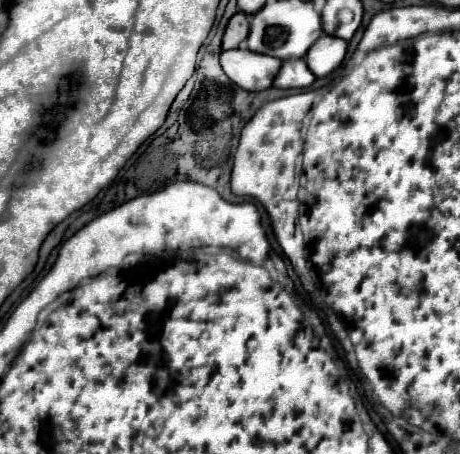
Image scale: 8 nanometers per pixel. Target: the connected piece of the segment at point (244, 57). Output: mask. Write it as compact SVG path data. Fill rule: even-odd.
M237 48L221 52L221 66L231 82L235 82L239 88L259 92L271 88L277 70L281 68L281 60L251 52L247 48Z

